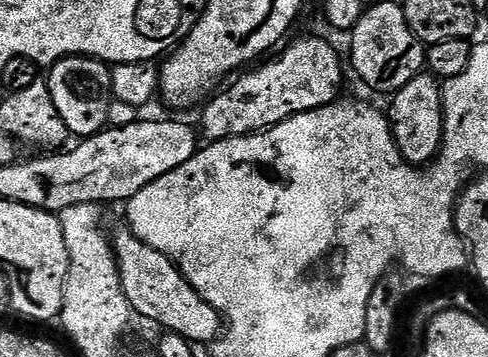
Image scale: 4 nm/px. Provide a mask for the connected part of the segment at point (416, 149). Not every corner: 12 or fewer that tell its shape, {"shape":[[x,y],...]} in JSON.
{"shape":[[424,72],[390,95],[401,156],[420,168],[443,149],[440,79]]}

